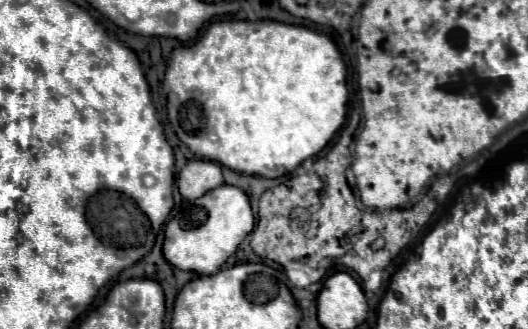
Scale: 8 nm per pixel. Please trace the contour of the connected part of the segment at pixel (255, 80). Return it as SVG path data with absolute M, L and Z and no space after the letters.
M218 21L218 23L212 23L206 29L206 33L202 35L202 39L196 41L192 47L178 47L172 51L167 63L163 88L167 93L168 119L178 135L178 139L184 145L188 145L188 149L192 153L196 153L202 159L220 163L232 171L238 171L238 173L276 179L276 177L284 177L286 173L294 171L304 159L320 153L328 145L328 141L336 135L336 131L342 127L342 123L346 119L346 99L348 99L344 79L346 79L346 67L340 57L340 51L332 43L332 39L324 33L312 31L308 27L286 25L286 23L276 23L276 21L258 21L258 23Z

